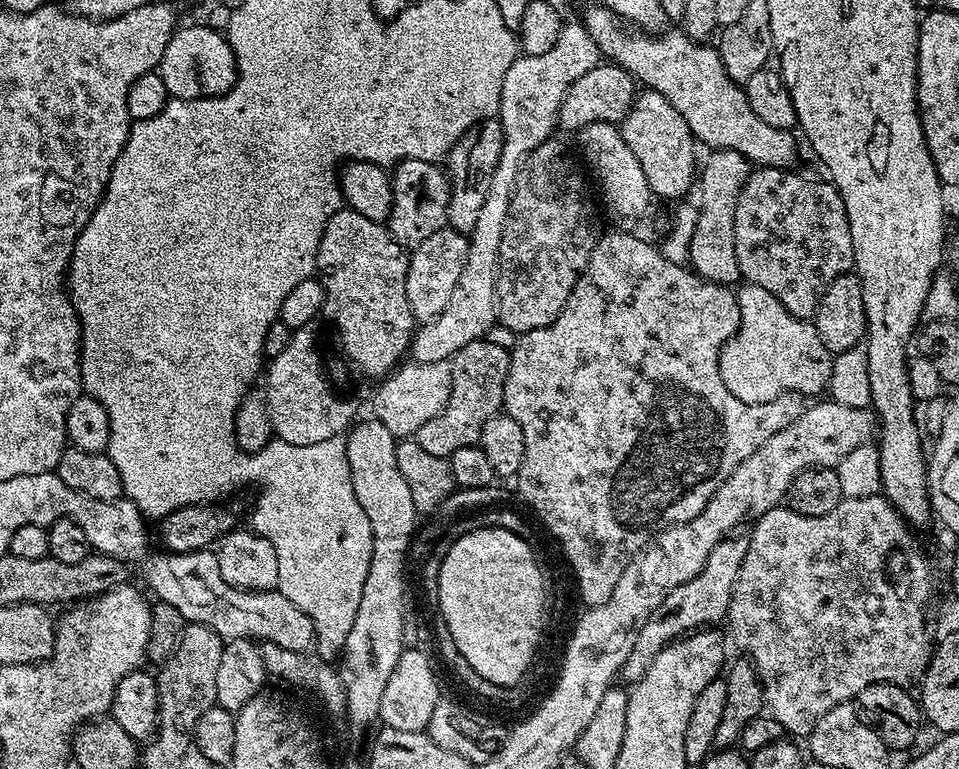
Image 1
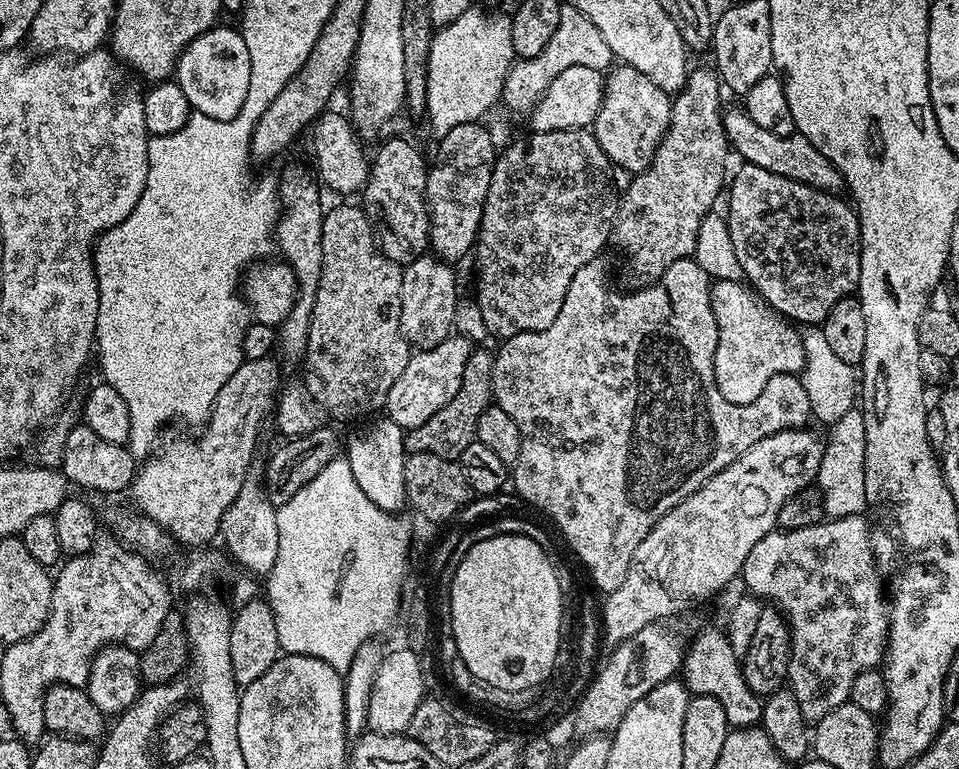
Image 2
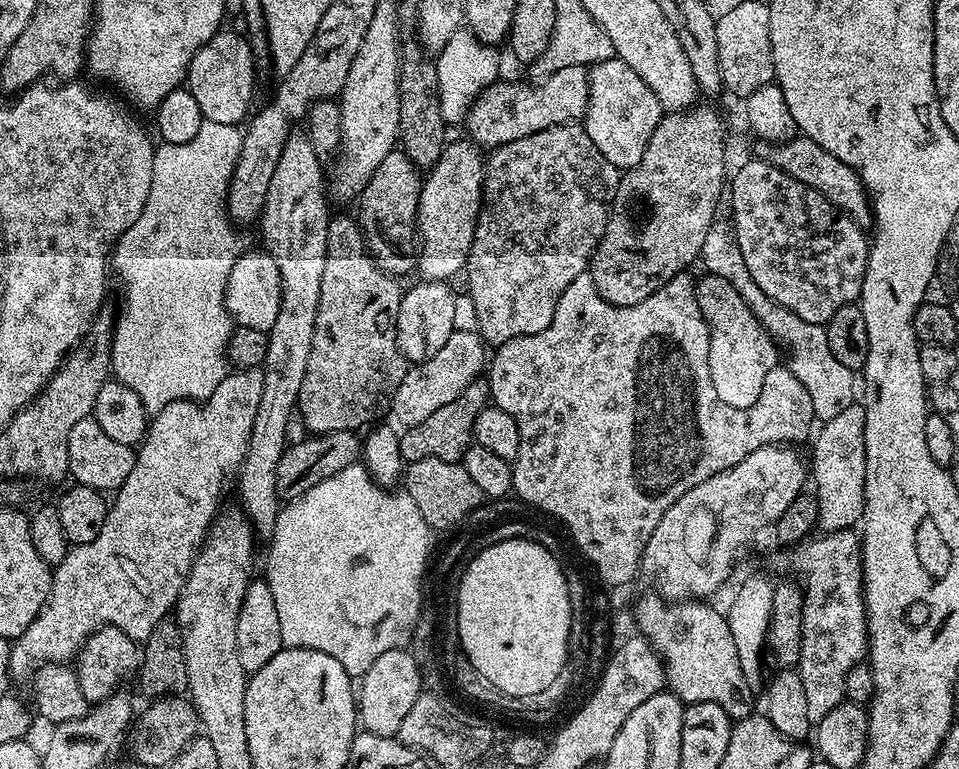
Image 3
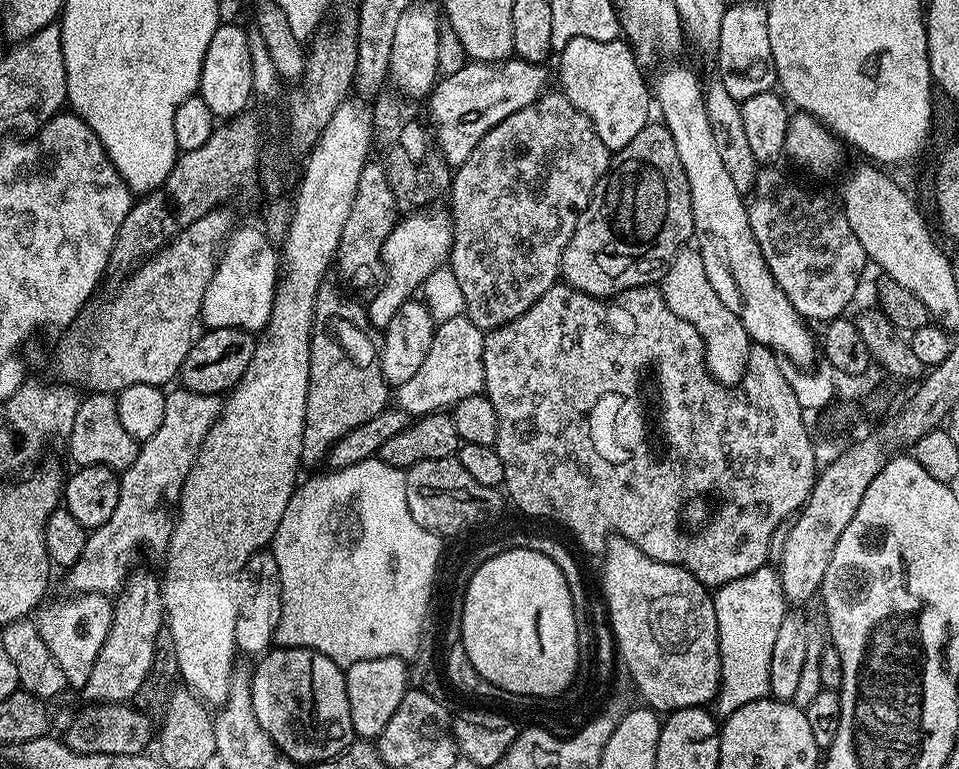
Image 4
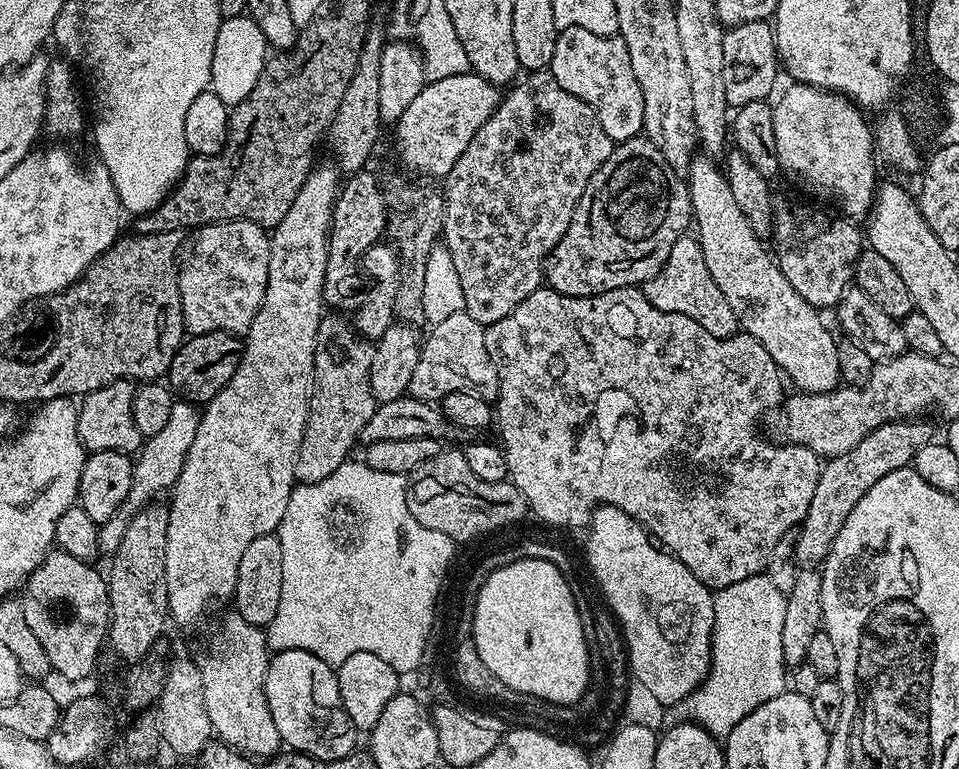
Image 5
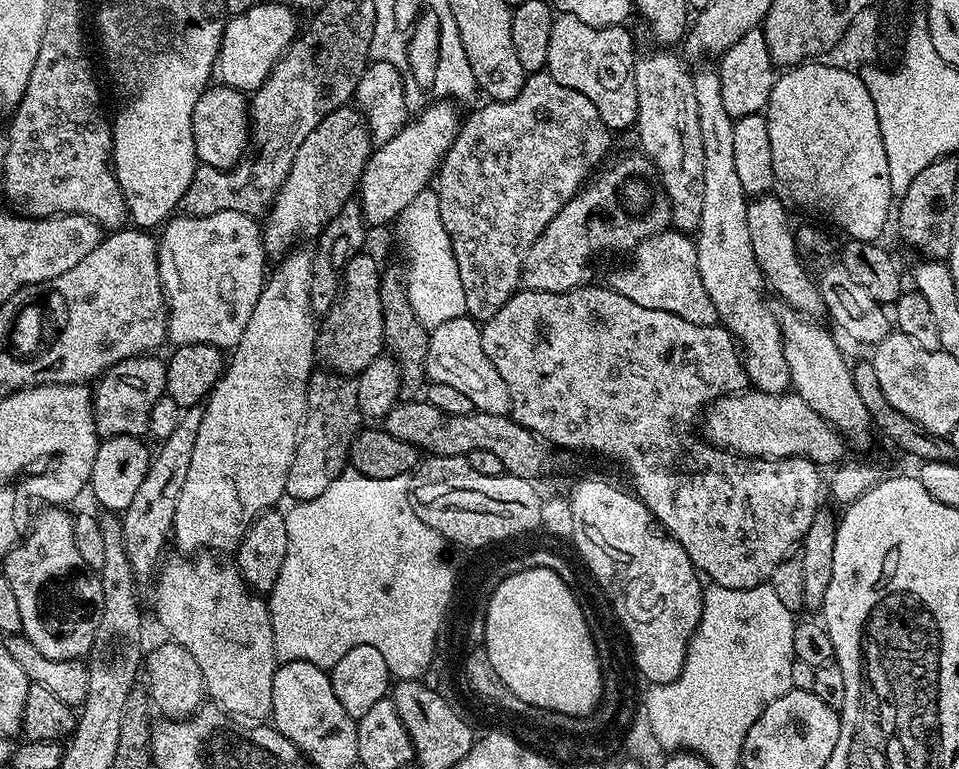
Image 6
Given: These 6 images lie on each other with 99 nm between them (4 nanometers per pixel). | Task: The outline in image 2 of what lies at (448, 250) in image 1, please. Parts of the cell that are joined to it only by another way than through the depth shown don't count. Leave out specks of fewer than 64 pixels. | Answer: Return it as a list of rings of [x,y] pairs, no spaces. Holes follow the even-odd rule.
[[[425,254],[403,269],[400,325],[409,345],[417,349],[433,348],[453,335],[452,323],[456,320],[456,276],[450,265],[452,264],[445,262],[439,255]]]

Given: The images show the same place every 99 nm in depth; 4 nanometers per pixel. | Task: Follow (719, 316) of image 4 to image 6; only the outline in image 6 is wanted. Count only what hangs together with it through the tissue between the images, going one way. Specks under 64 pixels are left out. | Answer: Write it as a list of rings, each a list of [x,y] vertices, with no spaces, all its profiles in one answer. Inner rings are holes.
[[[675,230],[659,232],[657,236],[638,245],[630,259],[632,261],[625,268],[618,269],[610,280],[611,288],[618,294],[630,298],[630,302],[638,302],[638,306],[666,310],[698,326],[717,323],[714,302],[710,302],[706,286],[702,286],[702,274],[698,274],[696,242],[691,235]]]

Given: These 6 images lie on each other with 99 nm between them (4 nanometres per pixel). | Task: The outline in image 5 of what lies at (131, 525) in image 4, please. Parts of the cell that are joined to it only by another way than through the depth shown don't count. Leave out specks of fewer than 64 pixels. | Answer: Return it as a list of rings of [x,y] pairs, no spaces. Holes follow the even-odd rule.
[[[191,402],[173,403],[170,410],[170,419],[158,434],[147,437],[135,457],[132,466],[132,481],[130,482],[130,494],[126,494],[126,502],[106,523],[99,525],[100,551],[104,554],[115,553],[116,547],[122,542],[122,534],[126,530],[129,520],[135,512],[141,512],[153,503],[157,498],[167,493],[178,482],[182,474],[182,466],[186,462],[188,448],[194,443],[194,434],[198,434],[198,422],[200,412],[197,405]]]

